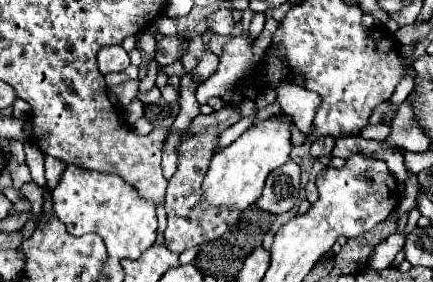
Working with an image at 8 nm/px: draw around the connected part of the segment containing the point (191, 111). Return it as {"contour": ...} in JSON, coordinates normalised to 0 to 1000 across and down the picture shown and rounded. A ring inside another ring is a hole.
{"contour":[[[425,262],[420,319],[416,319],[416,397],[411,397],[397,454],[406,468],[425,468],[457,404],[462,404],[462,369],[453,362],[453,340],[443,319],[443,277],[439,277],[439,262]]]}

